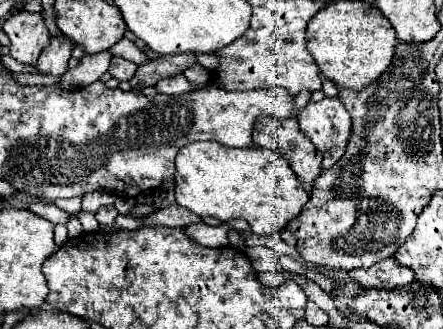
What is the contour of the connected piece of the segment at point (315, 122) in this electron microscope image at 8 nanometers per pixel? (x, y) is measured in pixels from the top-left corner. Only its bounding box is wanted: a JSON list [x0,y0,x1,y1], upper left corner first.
[299,98,351,168]

